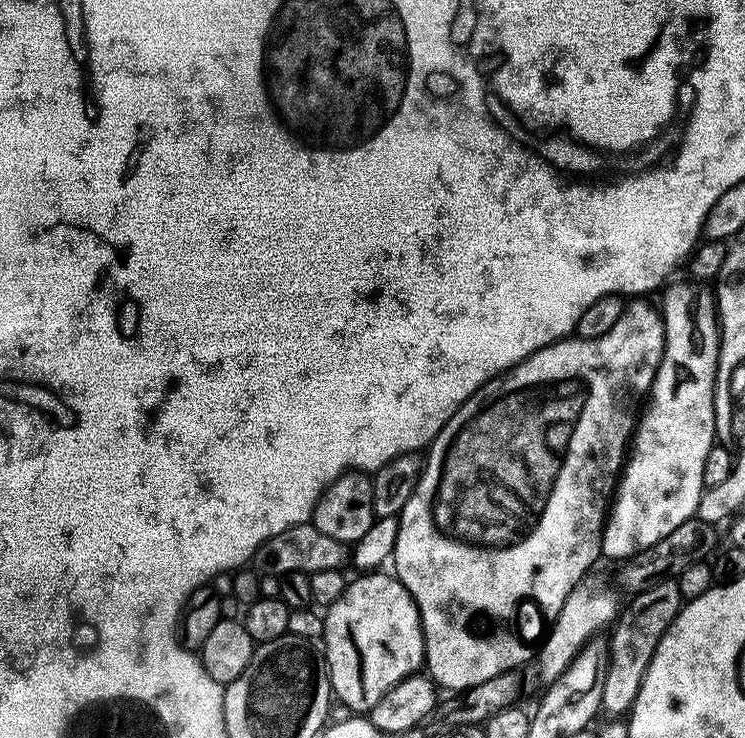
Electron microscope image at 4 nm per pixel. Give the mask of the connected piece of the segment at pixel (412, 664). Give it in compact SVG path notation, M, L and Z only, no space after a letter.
M376 570L371 574L360 574L357 580L353 579L349 583L348 589L340 595L338 602L334 602L323 613L324 617L324 634L322 637L322 645L324 644L324 652L322 648L322 656L326 661L326 667L328 669L328 679L332 682L332 691L337 701L341 700L346 707L352 708L353 713L356 714L368 714L371 713L374 706L378 706L380 699L385 696L392 687L400 680L404 680L405 677L415 673L416 668L425 663L424 659L424 634L420 630L420 612L416 609L416 603L412 601L412 596L404 589L404 583L396 579L395 575L388 574L383 576L383 571Z

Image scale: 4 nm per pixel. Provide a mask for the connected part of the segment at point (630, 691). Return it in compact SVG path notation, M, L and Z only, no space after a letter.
M672 578L659 580L656 584L649 584L646 591L631 597L627 603L625 608L623 605L611 629L612 645L610 642L606 648L606 667L602 672L604 684L600 696L605 711L608 709L612 712L627 713L636 701L636 696L640 693L640 684L644 681L644 675L660 639L668 635L676 615L681 610L680 585Z

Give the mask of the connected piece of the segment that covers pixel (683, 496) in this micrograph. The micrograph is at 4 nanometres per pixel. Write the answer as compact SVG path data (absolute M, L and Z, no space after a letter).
M691 282L692 284L672 284L669 283L663 289L664 292L664 308L662 307L662 315L664 317L664 353L660 359L660 365L656 371L656 377L652 379L652 390L650 399L647 401L646 407L643 409L644 417L639 417L638 423L634 428L634 439L630 444L630 455L627 457L626 463L622 469L622 475L618 480L618 487L614 492L614 499L610 504L610 511L606 516L604 525L604 537L600 543L600 551L605 557L616 560L615 562L623 562L629 556L637 556L642 550L646 550L650 546L654 546L654 542L658 542L658 538L666 538L666 534L670 534L670 530L674 530L677 526L682 526L682 522L693 519L696 516L696 507L700 501L700 493L705 491L704 479L702 478L702 466L706 466L706 454L710 454L713 444L717 443L715 434L715 380L716 368L719 366L719 346L720 346L720 321L717 315L717 293L712 293L709 286L704 282Z

